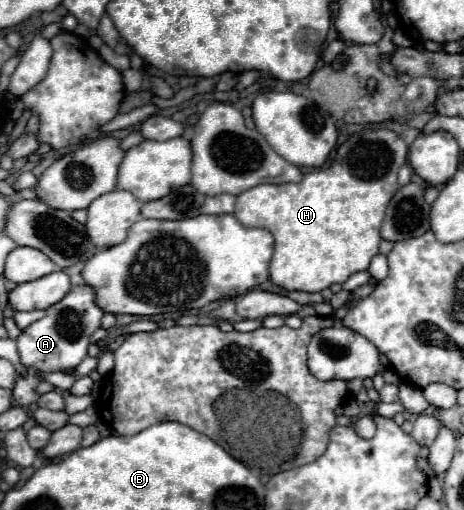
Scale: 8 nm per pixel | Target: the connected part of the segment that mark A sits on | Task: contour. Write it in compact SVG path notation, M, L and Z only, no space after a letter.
M89 285L73 287L59 303L51 305L45 311L45 317L31 323L21 331L17 339L17 349L21 363L25 367L33 367L39 373L51 371L67 371L77 367L87 357L87 347L91 343L91 335L101 327L103 309L95 303L95 291Z

